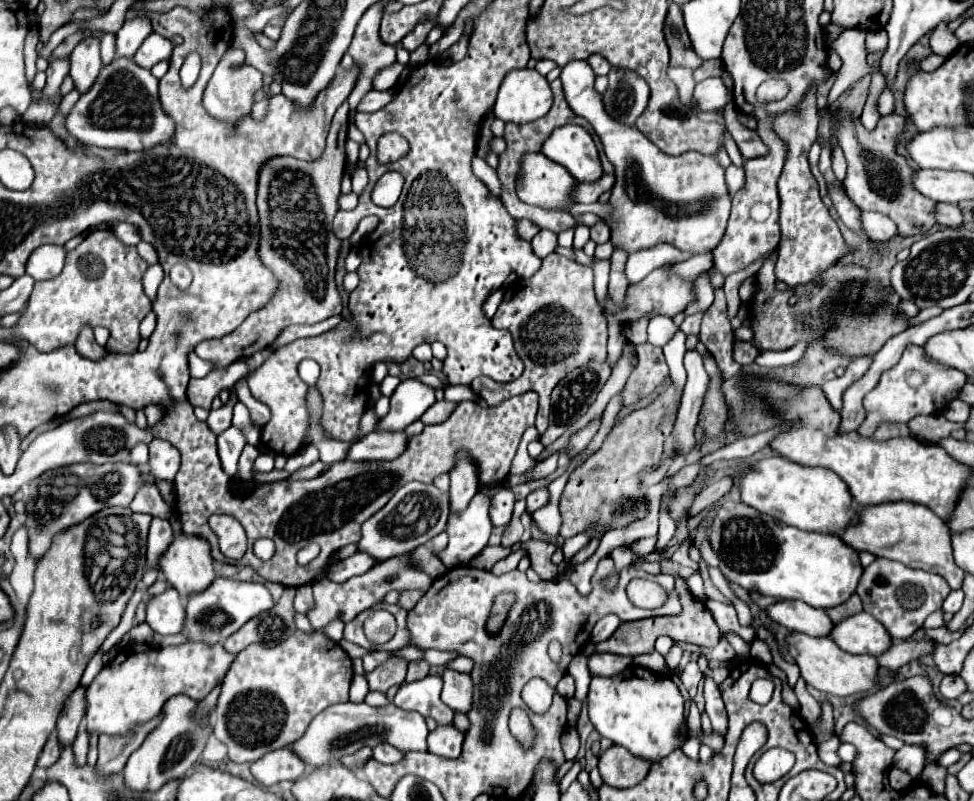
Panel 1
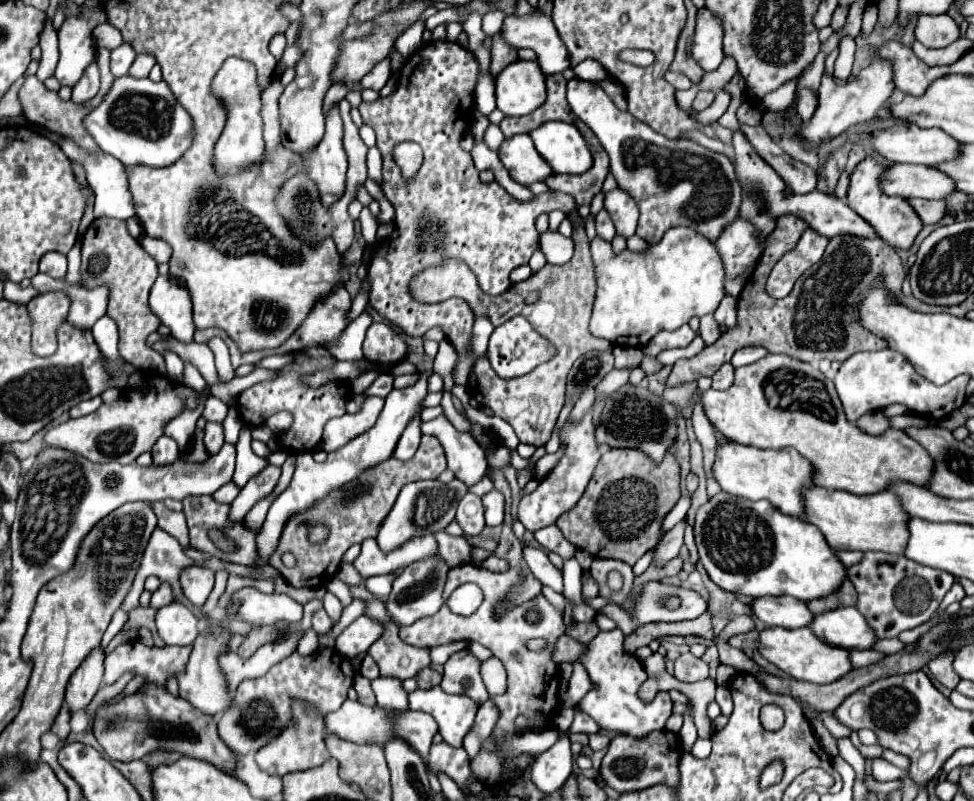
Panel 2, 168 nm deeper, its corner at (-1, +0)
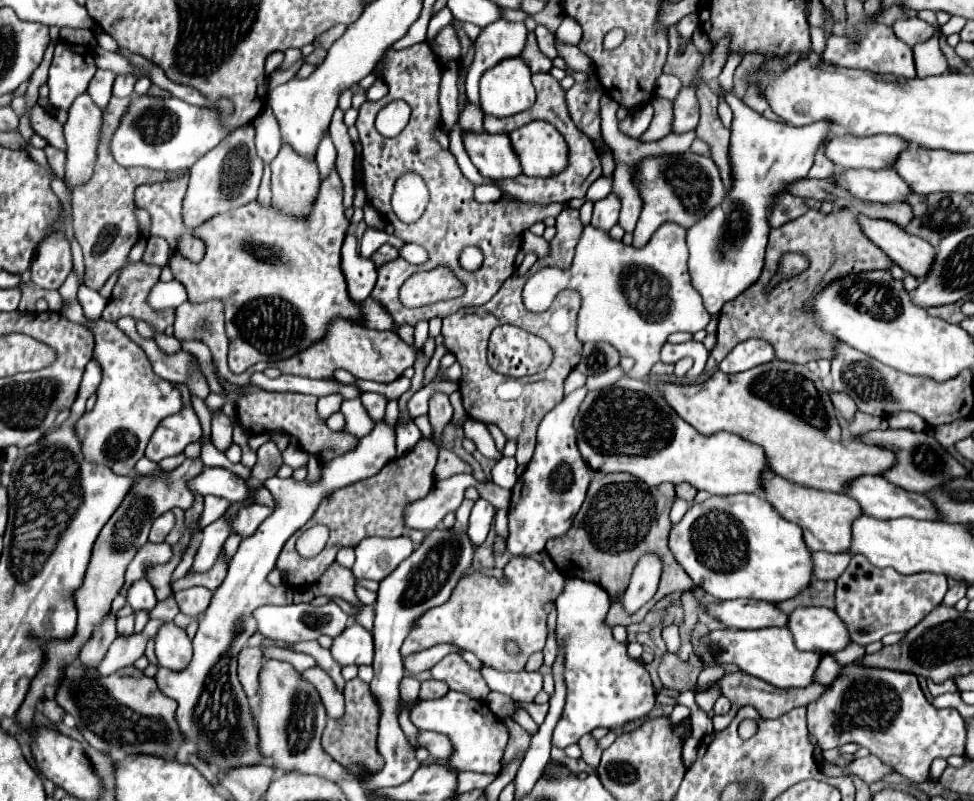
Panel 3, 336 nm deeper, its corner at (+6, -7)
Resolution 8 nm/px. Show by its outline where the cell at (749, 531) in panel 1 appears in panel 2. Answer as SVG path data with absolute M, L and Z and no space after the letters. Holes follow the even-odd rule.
M727 492L709 498L695 514L695 544L709 578L723 590L745 596L823 598L847 578L821 530L797 516L787 516L767 500L751 502Z

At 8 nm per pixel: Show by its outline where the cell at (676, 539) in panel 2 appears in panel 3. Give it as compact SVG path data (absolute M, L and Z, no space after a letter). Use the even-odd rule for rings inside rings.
M644 555L638 561L638 565L636 565L636 569L632 573L632 579L628 583L628 589L626 589L624 597L622 597L624 609L628 613L638 611L646 601L650 601L654 597L660 575L662 575L662 557Z

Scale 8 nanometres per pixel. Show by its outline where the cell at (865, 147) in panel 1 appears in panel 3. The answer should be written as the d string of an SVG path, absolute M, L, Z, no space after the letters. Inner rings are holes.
M866 215L856 217L862 233L878 245L896 265L914 277L924 277L928 265L932 265L934 247L920 237L908 235L900 225L894 225L886 219L870 219Z

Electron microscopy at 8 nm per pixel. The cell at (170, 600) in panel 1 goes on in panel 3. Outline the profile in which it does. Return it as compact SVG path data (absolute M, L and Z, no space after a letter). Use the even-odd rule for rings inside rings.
M172 621L164 623L156 635L156 657L160 667L180 671L192 659L192 643L184 629L176 627Z

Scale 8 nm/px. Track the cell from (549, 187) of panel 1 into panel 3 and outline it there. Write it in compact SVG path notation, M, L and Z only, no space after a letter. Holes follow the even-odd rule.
M466 133L464 147L476 169L490 179L512 179L522 175L520 159L508 135Z

